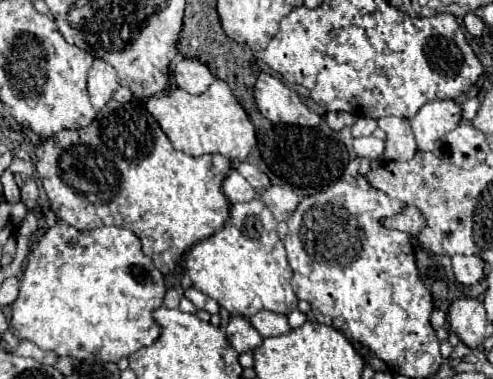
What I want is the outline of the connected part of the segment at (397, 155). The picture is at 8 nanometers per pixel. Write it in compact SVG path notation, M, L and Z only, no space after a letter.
M383 117L379 127L385 131L385 161L409 161L415 151L413 131L403 117Z

